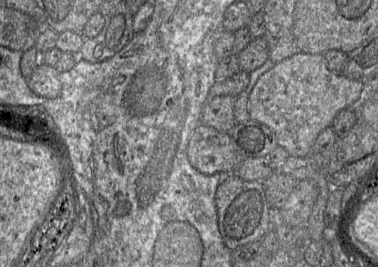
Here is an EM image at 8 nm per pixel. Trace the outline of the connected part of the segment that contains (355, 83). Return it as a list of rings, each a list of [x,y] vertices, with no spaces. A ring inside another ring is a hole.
[[[297,52],[276,63],[258,79],[248,96],[250,120],[269,127],[276,136],[278,146],[284,148],[290,156],[308,157],[313,152],[313,145],[318,135],[332,125],[337,114],[358,105],[362,87],[360,80],[330,71],[324,54]]]

